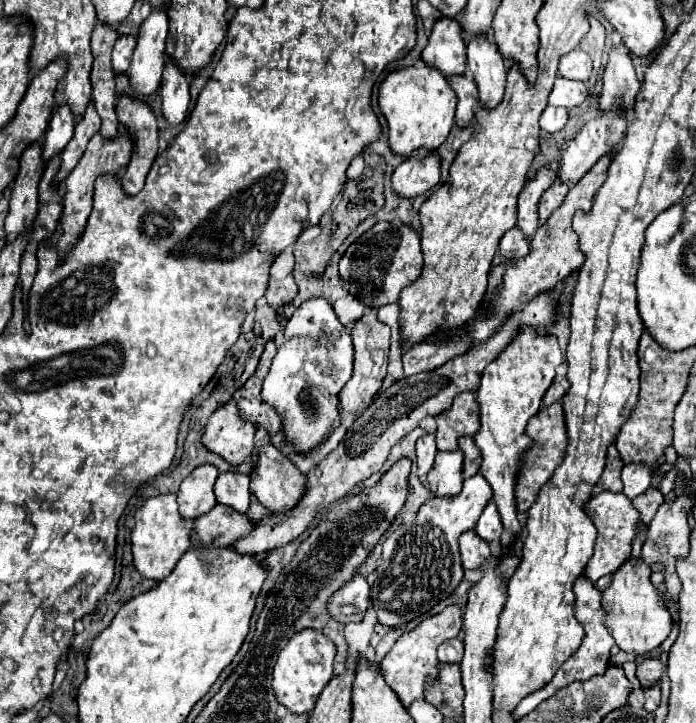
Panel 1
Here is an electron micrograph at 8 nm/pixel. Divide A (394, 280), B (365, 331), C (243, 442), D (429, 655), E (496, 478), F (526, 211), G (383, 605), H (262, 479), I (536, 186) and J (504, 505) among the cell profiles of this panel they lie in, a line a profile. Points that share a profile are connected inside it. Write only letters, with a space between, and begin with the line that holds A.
A
B
C
D
E J
F I
G
H

